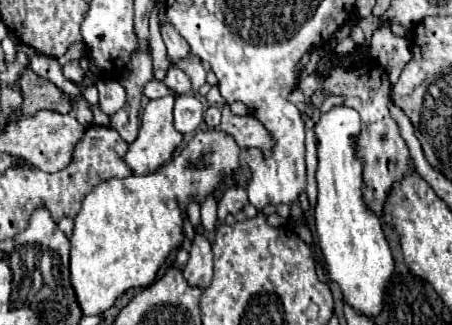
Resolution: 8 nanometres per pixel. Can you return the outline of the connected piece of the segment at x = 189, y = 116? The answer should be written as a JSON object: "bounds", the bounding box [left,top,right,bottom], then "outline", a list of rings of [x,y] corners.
{"bounds":[173,95,203,133],"outline":[[[177,95],[173,115],[177,131],[193,133],[203,121],[203,103],[197,95]]]}

